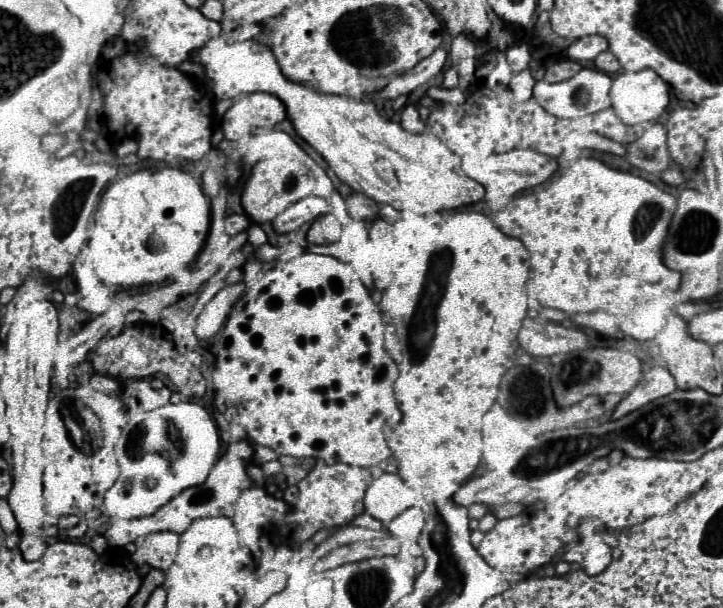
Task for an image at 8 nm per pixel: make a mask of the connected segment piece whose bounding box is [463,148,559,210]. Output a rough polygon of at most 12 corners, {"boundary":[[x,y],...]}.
{"boundary":[[535,150],[493,154],[463,168],[491,210],[541,186],[559,162]]}

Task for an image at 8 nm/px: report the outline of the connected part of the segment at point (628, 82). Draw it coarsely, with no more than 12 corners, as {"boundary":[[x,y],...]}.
{"boundary":[[621,72],[611,86],[625,124],[659,120],[669,86],[653,72]]}

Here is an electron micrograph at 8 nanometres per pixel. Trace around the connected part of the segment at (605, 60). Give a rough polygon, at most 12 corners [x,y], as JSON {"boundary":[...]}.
{"boundary":[[609,50],[593,60],[595,68],[617,74],[621,70],[617,60]]}

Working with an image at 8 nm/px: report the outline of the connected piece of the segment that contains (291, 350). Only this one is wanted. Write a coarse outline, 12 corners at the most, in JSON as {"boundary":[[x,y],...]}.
{"boundary":[[349,264],[267,270],[211,386],[255,444],[371,468],[401,418]]}

